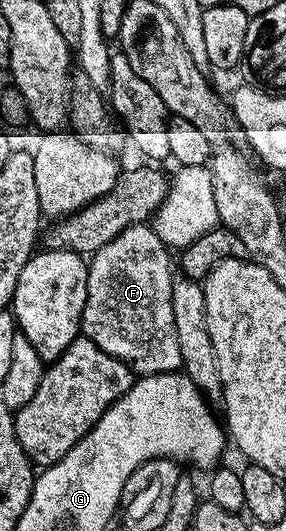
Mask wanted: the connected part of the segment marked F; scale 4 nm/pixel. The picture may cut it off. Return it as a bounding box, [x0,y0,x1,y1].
[82,223,183,376]

